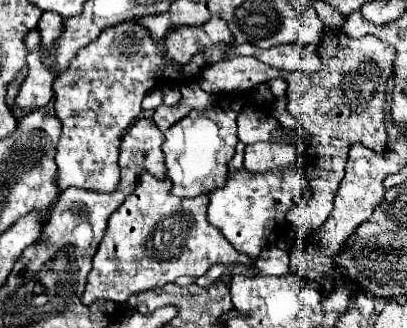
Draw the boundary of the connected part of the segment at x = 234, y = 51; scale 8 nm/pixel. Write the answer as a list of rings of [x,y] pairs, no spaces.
[[[239,44],[225,52],[223,60],[233,56],[255,56],[257,60],[281,68],[281,70],[303,70],[303,72],[317,72],[321,60],[317,56],[317,46],[309,44],[305,50],[299,50],[295,44],[279,44],[269,50],[263,50],[253,44]]]

